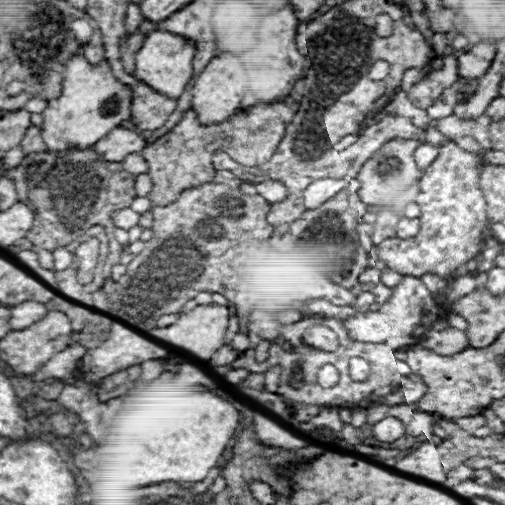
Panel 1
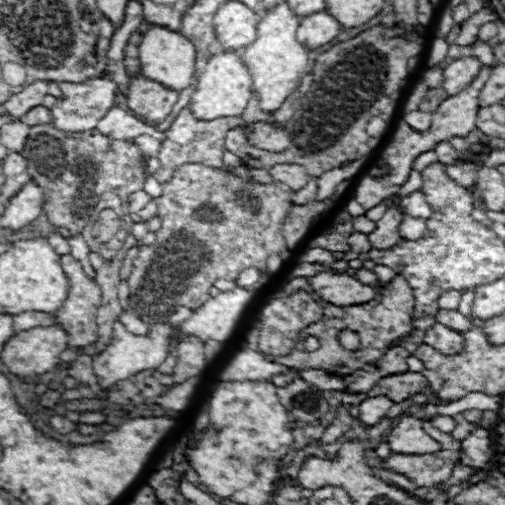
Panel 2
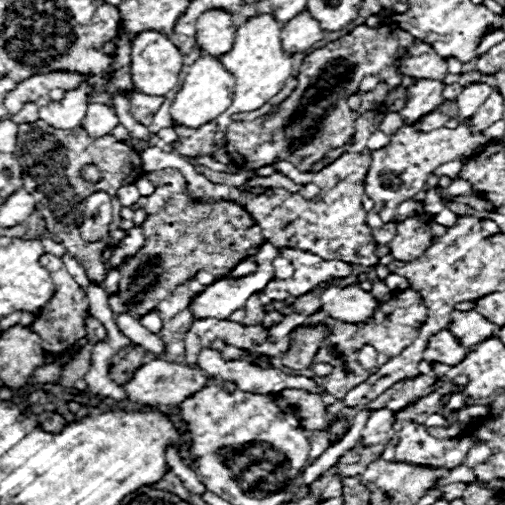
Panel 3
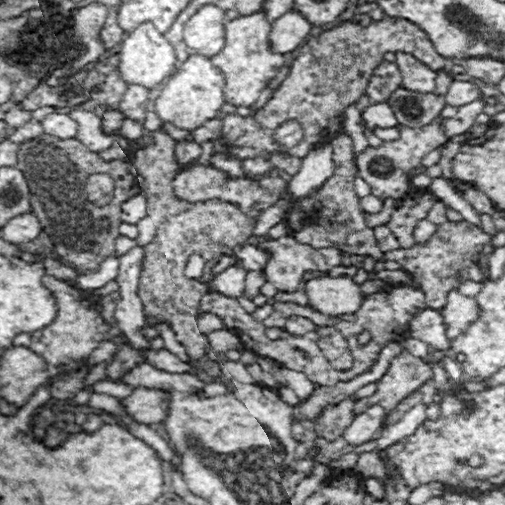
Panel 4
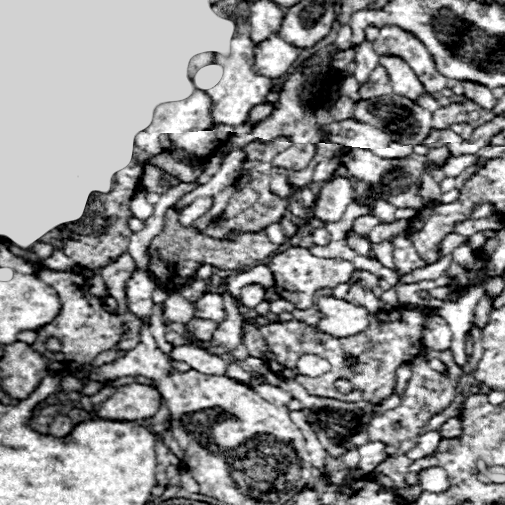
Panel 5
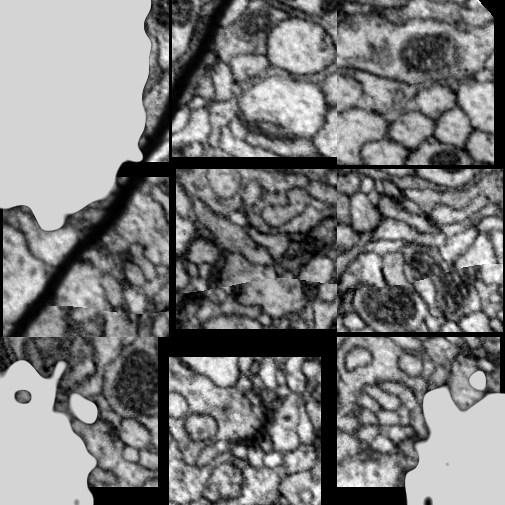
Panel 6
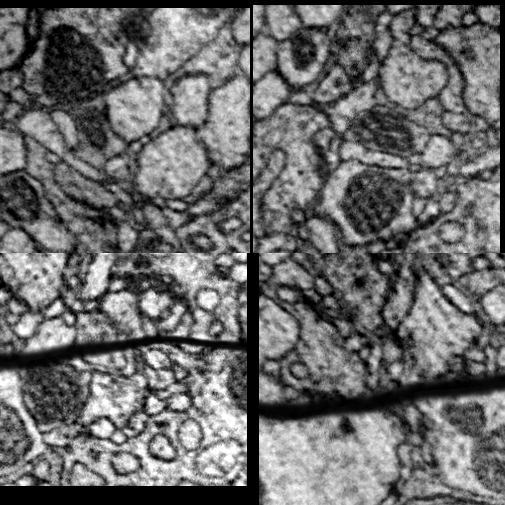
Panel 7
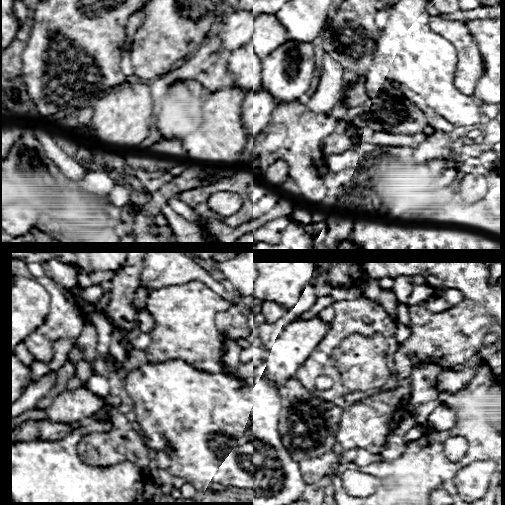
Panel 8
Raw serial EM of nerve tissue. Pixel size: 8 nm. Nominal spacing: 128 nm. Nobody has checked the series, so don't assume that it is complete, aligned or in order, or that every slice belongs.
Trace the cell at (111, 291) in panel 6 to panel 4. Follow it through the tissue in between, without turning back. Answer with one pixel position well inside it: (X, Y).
(164, 360)

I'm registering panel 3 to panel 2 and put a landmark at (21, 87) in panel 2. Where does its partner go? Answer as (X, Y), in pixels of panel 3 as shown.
(17, 84)

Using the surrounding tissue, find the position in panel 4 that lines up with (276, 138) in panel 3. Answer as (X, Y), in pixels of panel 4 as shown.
(270, 124)

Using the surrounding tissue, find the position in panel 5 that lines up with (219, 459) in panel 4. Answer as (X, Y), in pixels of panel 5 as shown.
(225, 446)

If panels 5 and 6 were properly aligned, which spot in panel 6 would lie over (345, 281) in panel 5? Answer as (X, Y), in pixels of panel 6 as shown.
(289, 319)

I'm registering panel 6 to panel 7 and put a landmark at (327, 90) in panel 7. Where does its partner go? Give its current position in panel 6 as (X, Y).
(422, 202)

